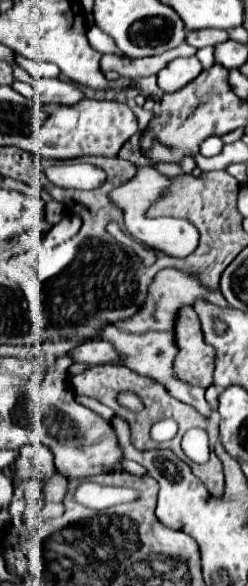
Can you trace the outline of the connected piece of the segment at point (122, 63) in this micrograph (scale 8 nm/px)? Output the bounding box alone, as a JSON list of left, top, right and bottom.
[101,43,195,77]

